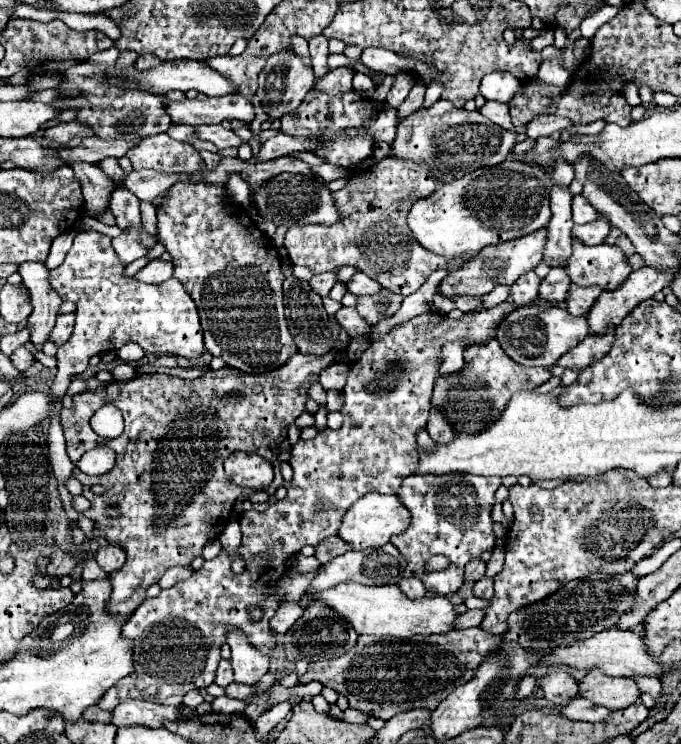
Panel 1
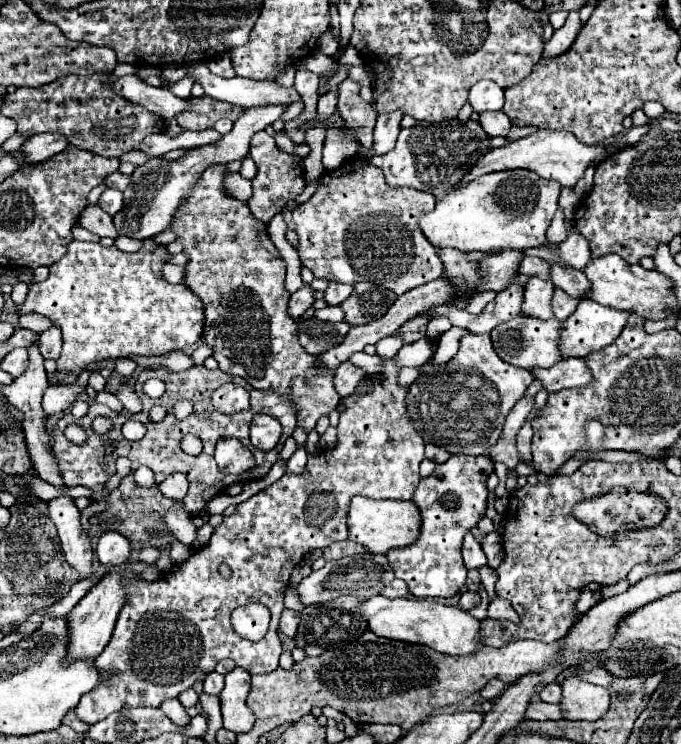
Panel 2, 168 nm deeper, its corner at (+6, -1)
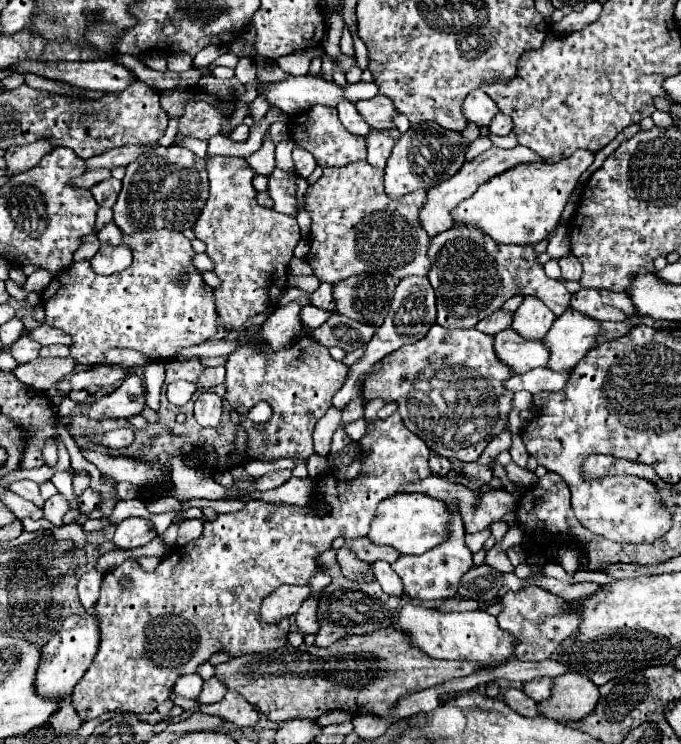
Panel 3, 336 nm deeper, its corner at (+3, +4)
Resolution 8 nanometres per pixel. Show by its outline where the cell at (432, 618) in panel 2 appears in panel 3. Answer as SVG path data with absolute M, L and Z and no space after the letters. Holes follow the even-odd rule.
M405 604L399 616L399 626L411 638L411 644L421 648L433 658L443 660L471 660L479 664L505 664L513 658L517 638L499 628L497 618L475 610L475 612L437 612L431 608L421 608L415 604Z

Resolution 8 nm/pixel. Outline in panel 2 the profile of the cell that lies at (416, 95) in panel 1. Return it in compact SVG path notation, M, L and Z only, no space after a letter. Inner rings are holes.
M390 111L390 113L384 113L384 115L378 115L378 121L376 121L376 127L374 127L374 151L368 153L360 147L360 153L366 153L366 155L374 155L374 153L386 153L386 151L392 151L394 149L394 143L396 143L396 137L400 133L400 121L402 121L404 113L402 111Z

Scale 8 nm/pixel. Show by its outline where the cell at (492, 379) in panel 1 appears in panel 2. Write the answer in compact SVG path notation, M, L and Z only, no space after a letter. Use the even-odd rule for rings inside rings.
M464 335L458 353L448 365L434 367L426 363L422 375L410 385L406 407L410 419L418 423L424 441L444 447L448 453L486 455L488 449L500 439L502 425L514 403L524 397L534 375L498 359L490 335Z

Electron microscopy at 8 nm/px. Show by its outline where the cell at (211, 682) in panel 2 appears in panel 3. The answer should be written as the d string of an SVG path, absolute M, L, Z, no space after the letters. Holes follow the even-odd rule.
M209 678L209 680L203 682L203 690L195 698L195 702L199 702L199 704L215 704L215 702L221 702L225 698L225 694L227 694L225 686L221 686L221 682L217 682L217 678Z

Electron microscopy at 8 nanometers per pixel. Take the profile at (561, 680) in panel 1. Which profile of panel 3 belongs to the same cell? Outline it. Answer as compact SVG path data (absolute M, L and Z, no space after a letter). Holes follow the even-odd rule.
M533 678L523 684L521 688L529 698L535 698L535 702L547 700L551 696L551 678Z

